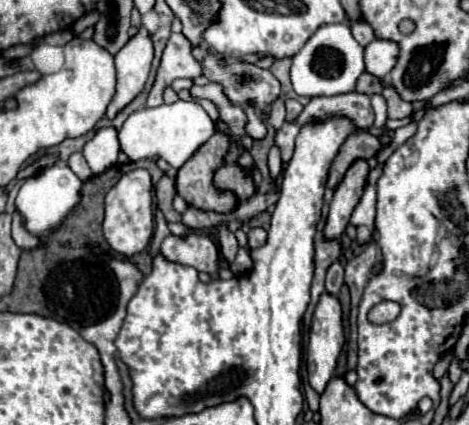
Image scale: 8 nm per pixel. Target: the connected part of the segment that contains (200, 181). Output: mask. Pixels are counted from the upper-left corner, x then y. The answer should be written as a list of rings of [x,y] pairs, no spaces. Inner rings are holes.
[[[216,132],[204,146],[200,146],[200,150],[178,170],[176,176],[176,190],[178,194],[194,208],[200,210],[216,210],[216,212],[230,212],[236,208],[236,198],[230,192],[220,192],[212,186],[212,174],[222,166],[222,156],[228,150],[228,136],[222,132]]]

